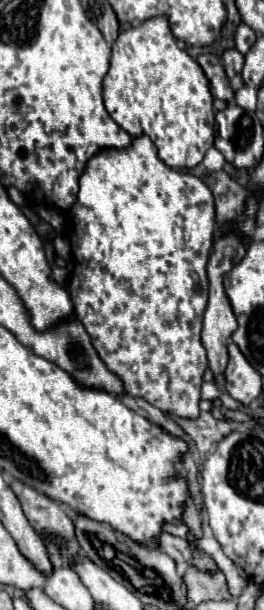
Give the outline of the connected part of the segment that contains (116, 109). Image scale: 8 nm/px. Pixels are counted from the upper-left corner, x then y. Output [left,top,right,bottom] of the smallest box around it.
[104,17,214,169]

